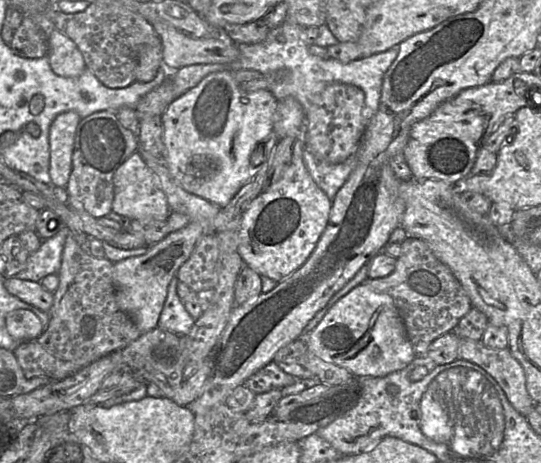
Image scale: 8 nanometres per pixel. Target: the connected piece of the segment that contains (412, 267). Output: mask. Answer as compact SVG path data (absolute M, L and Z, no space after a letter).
M407 237L401 243L401 254L391 274L376 279L368 277L361 284L393 298L413 351L418 356L425 356L435 339L455 330L459 320L472 307L468 295L451 270L435 257L425 241L414 237Z

